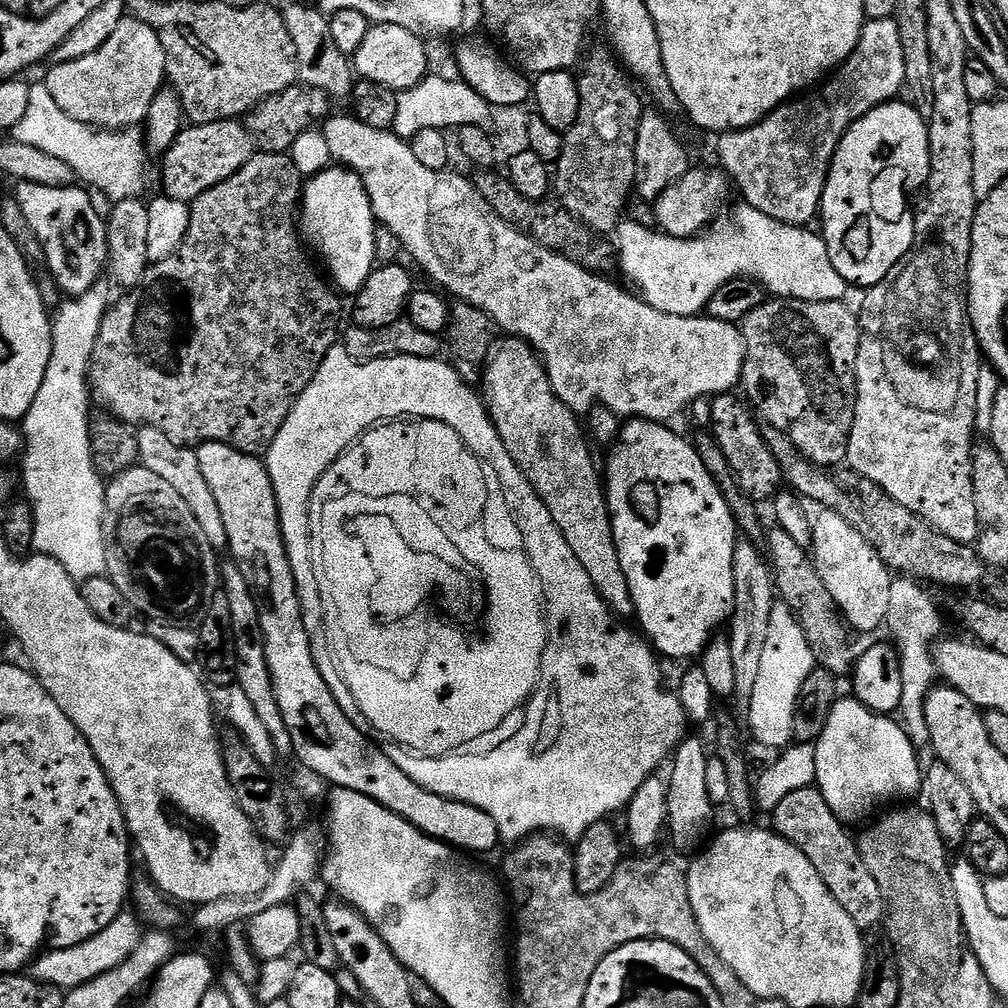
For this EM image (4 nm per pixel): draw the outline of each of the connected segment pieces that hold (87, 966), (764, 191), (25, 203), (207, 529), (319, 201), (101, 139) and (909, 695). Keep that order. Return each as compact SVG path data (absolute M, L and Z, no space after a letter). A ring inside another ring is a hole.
M125 910L116 917L106 930L94 934L89 940L75 944L69 948L54 948L35 957L30 972L35 979L44 984L52 984L61 990L71 990L106 974L106 970L114 970L134 954L142 939L142 924L131 911Z
M895 19L868 20L858 46L823 83L785 104L779 104L769 116L764 116L749 128L723 133L716 144L716 156L721 164L719 167L729 181L734 182L735 187L736 184L740 187L744 195L741 196L743 203L754 210L762 210L762 214L783 224L811 225L811 220L815 221L820 211L828 171L846 130L850 130L850 126L870 110L897 99L904 91L905 78L906 58L902 58L902 38L898 34Z
M34 182L17 183L15 187L14 197L26 214L26 222L30 222L34 234L38 234L42 250L46 250L46 262L61 293L69 297L85 296L105 275L108 267L105 217L102 214L100 217L83 187L59 188Z
M141 427L136 441L140 451L139 463L154 474L158 474L158 478L165 480L178 493L178 498L182 498L182 502L190 506L190 514L198 518L198 526L202 526L202 534L206 534L206 542L210 542L212 548L227 549L228 535L226 525L222 523L222 510L218 510L218 501L214 499L214 493L206 483L206 478L202 478L202 466L198 466L195 451L183 444L175 444L157 428Z
M328 167L303 185L302 207L298 212L299 231L310 248L312 243L311 251L316 251L324 259L327 275L341 293L360 292L362 286L366 286L366 278L370 278L372 269L377 267L374 254L377 227L378 221L364 181L351 168Z
M47 83L32 84L30 107L22 122L18 122L14 138L66 162L81 185L97 188L102 195L109 196L109 201L135 200L145 195L144 175L148 172L150 156L143 135L136 130L97 130L70 118L70 114L54 102Z
M893 579L890 586L890 610L886 621L887 631L892 631L891 643L900 659L900 673L902 674L902 698L898 709L898 720L904 733L920 750L929 747L929 731L926 730L924 706L926 698L938 680L933 641L941 635L939 634L940 612L936 609L936 604L927 590L929 591L919 580Z

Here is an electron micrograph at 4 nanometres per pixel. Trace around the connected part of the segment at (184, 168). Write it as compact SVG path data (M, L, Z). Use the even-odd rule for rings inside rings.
M239 119L185 126L162 156L165 197L191 205L193 200L206 194L210 186L218 186L218 182L226 182L230 174L238 174L238 170L242 170L244 163L253 155L252 135Z

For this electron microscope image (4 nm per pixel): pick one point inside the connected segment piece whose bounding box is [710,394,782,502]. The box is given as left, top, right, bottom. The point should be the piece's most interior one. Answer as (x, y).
(752, 465)

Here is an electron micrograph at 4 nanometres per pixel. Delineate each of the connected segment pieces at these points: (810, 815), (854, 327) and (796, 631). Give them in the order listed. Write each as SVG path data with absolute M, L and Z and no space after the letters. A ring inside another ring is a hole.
M811 786L802 790L794 790L794 794L786 794L782 802L778 802L776 811L771 813L774 831L786 838L818 870L822 882L830 890L830 894L854 918L861 930L872 930L884 919L884 899L882 890L878 890L878 882L874 882L874 874L866 870L866 862L862 862L857 841L851 836L849 829L836 817L834 810L826 806L826 798L822 798L819 788Z
M768 298L762 306L758 306L758 310L750 310L750 314L746 314L746 318L742 321L742 331L744 333L744 365L740 375L740 384L742 389L744 388L743 395L747 403L755 409L758 416L758 411L760 411L759 419L761 421L764 419L763 423L769 428L782 430L782 434L786 434L786 438L790 438L790 442L794 442L794 446L798 446L798 450L816 464L843 465L848 459L848 439L850 430L854 426L854 410L856 409L856 359L860 345L860 317L850 314L838 300L810 302L809 300Z
M783 602L773 603L766 651L762 653L762 671L758 673L758 686L754 686L752 701L748 704L746 713L746 719L758 743L765 744L768 748L784 748L793 743L792 723L798 690L802 690L802 682L810 678L815 667L816 659L814 654L810 654L802 626L798 626L794 614Z

